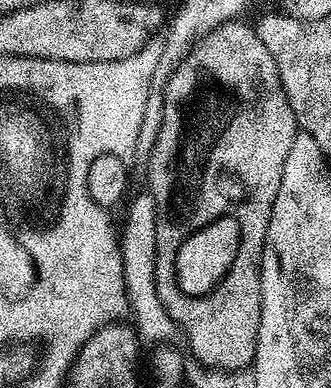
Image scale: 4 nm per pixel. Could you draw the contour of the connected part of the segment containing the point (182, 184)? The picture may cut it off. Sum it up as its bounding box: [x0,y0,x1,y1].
[146,19,298,370]

